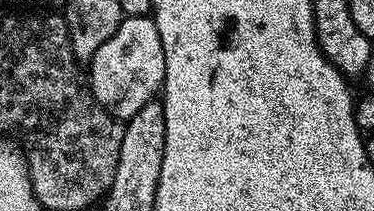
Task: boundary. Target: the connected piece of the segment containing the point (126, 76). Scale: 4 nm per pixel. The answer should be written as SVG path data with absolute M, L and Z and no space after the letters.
M152 16L125 17L119 23L115 35L95 51L92 61L88 62L88 88L91 96L102 109L118 121L130 121L147 102L154 100L153 93L165 83L165 60L163 59L163 43L159 35L159 27Z

